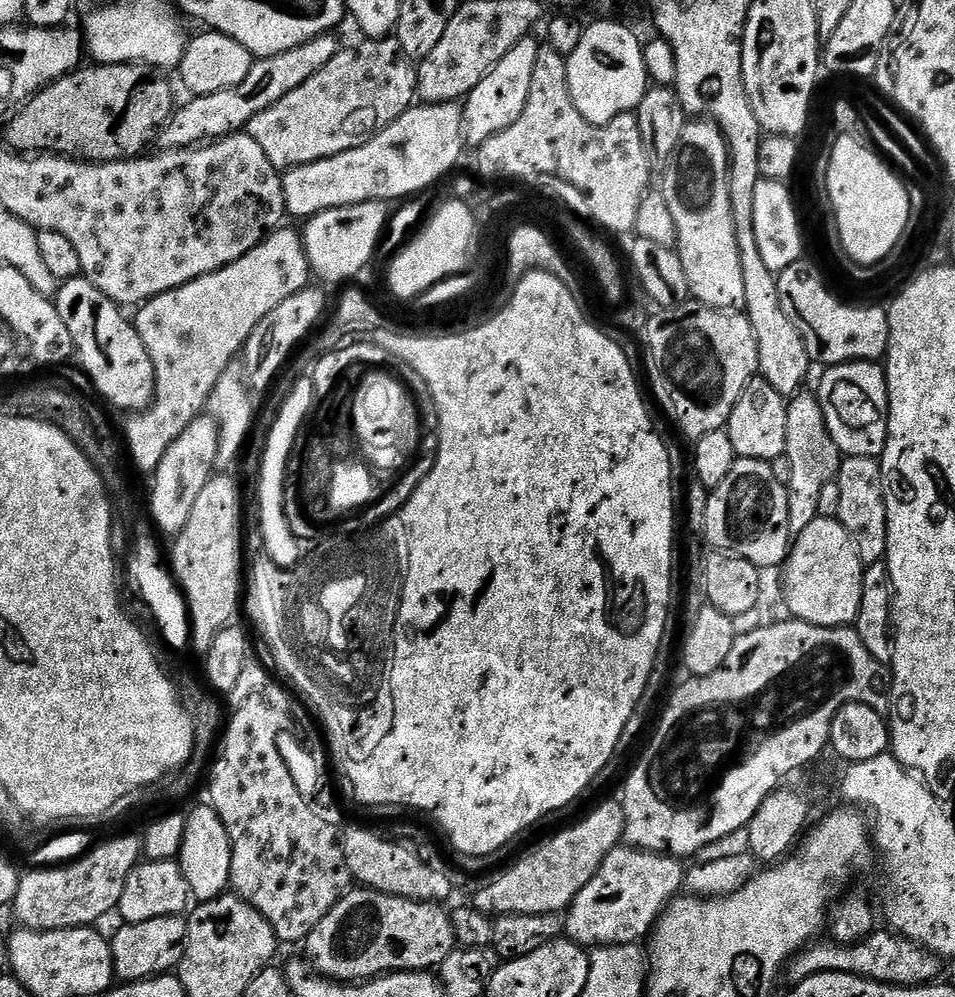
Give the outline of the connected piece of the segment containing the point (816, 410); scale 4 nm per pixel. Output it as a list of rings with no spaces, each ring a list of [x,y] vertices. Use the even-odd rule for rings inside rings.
[[[808,390],[788,400],[786,414],[786,450],[784,455],[790,458],[790,482],[788,489],[788,531],[795,534],[806,530],[810,522],[818,516],[818,497],[826,487],[826,482],[836,479],[840,470],[842,453],[830,430],[826,426],[826,418],[822,414],[822,406],[815,395]]]

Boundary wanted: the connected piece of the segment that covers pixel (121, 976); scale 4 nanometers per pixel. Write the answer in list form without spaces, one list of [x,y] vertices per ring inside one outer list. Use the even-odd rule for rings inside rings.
[[[184,916],[150,918],[150,922],[121,923],[119,927],[110,936],[117,981],[150,980],[171,973],[179,965],[188,937],[188,922]]]

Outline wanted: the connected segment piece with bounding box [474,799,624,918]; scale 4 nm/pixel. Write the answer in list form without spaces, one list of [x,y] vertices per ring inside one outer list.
[[[619,799],[608,800],[601,808],[596,808],[585,820],[577,822],[573,828],[552,836],[541,842],[537,848],[532,848],[512,861],[503,870],[497,871],[489,884],[484,884],[476,892],[474,907],[490,917],[509,916],[510,914],[554,914],[563,913],[574,902],[576,895],[598,874],[598,866],[624,839],[624,805]]]

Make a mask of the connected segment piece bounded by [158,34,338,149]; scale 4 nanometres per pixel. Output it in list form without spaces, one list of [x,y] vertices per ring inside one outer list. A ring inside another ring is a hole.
[[[335,35],[316,36],[310,42],[298,46],[294,50],[286,50],[282,54],[259,57],[253,63],[250,74],[246,74],[238,86],[230,86],[230,90],[218,90],[218,94],[191,97],[187,102],[175,109],[172,119],[165,124],[158,137],[161,149],[190,148],[201,142],[218,140],[235,132],[245,131],[246,126],[254,118],[254,114],[262,114],[274,102],[278,102],[290,90],[298,90],[306,78],[314,78],[330,58],[338,51]]]

